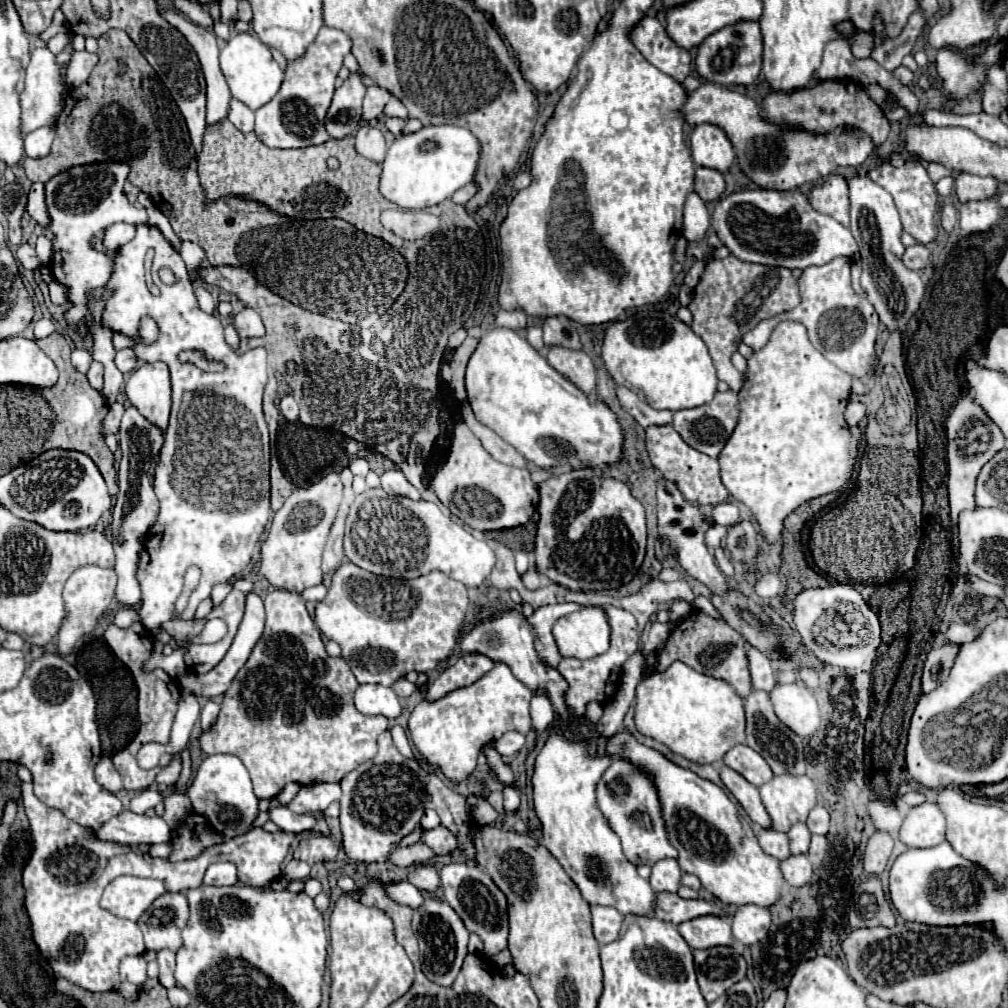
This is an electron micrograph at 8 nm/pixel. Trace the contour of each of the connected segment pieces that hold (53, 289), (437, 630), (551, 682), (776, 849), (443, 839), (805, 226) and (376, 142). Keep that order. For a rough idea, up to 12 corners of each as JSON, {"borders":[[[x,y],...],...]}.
{"borders":[[[52,281],[50,299],[54,305],[66,303],[66,289]],[[334,571],[314,621],[358,683],[452,655],[466,585]],[[518,611],[476,625],[462,653],[506,663],[524,685],[544,689],[556,715],[568,685],[538,661]],[[762,829],[758,841],[778,861],[790,857],[786,833]],[[446,827],[416,829],[400,841],[424,841],[438,855],[456,851],[456,837]],[[804,191],[726,195],[712,215],[742,261],[806,269],[856,257]],[[360,127],[356,133],[358,155],[382,163],[386,141],[382,131]]]}

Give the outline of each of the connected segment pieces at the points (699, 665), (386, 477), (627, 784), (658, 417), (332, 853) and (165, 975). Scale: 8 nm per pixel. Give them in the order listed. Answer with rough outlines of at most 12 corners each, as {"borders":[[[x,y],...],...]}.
{"borders":[[[692,611],[658,653],[752,693],[744,637]],[[386,471],[382,489],[388,495],[420,499],[402,471]],[[614,759],[598,809],[632,865],[678,857],[648,775]],[[618,387],[620,405],[646,429],[670,425],[672,411],[652,409],[636,393]],[[322,833],[298,843],[294,859],[314,865],[336,859],[338,845]],[[164,949],[158,953],[160,983],[174,983],[176,953]]]}

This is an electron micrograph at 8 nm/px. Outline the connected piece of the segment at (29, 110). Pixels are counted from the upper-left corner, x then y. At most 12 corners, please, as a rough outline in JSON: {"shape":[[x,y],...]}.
{"shape":[[32,51],[20,97],[22,135],[56,123],[64,109],[56,57]]}

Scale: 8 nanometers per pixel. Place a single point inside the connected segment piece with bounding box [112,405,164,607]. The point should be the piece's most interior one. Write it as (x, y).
(136, 507)

